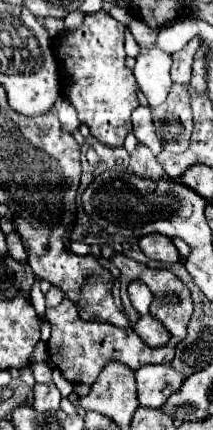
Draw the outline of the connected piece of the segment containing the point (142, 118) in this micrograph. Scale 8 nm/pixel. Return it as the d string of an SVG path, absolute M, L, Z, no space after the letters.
M139 104L133 110L131 122L133 122L133 134L135 134L135 138L141 144L145 144L157 156L163 150L163 146L161 146L161 142L157 140L157 134L155 134L155 124L153 124L153 118L151 118L151 108Z

